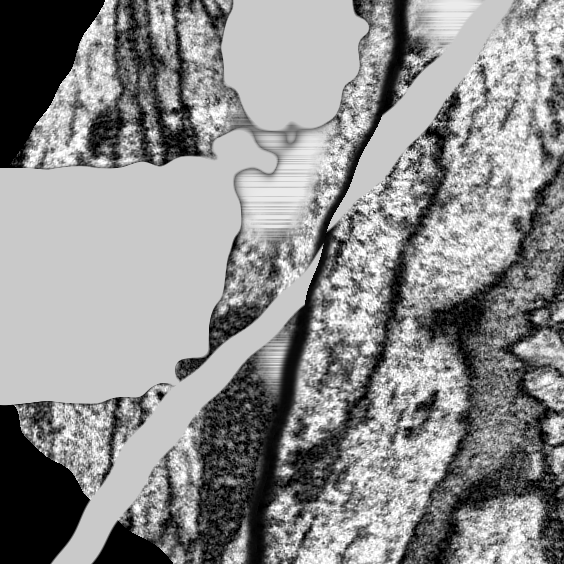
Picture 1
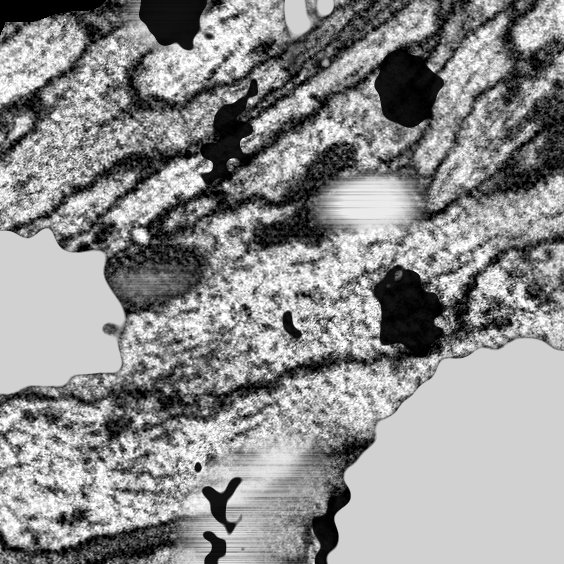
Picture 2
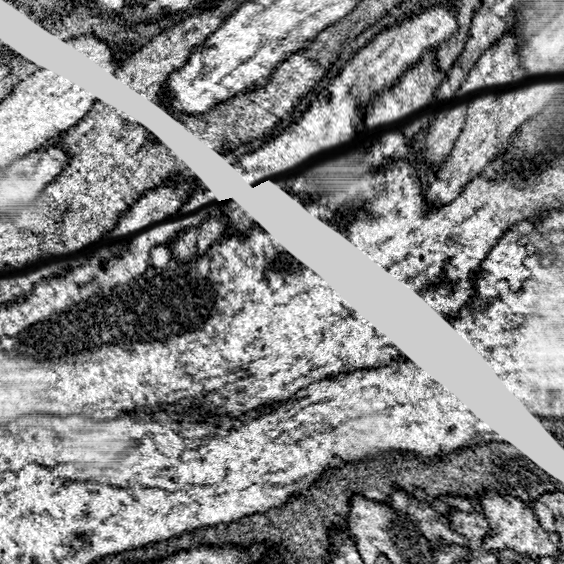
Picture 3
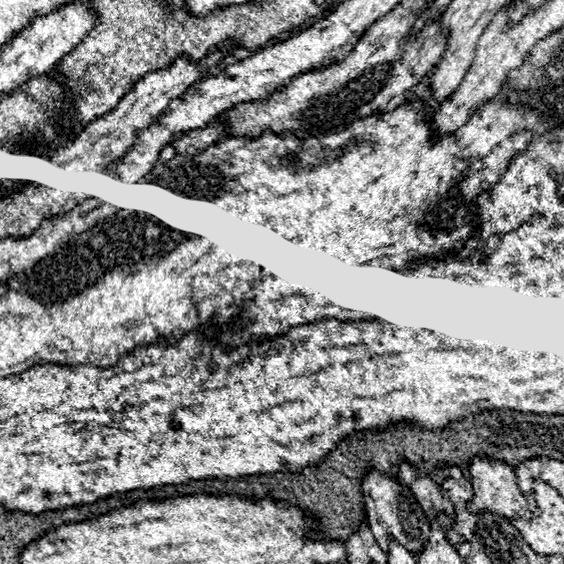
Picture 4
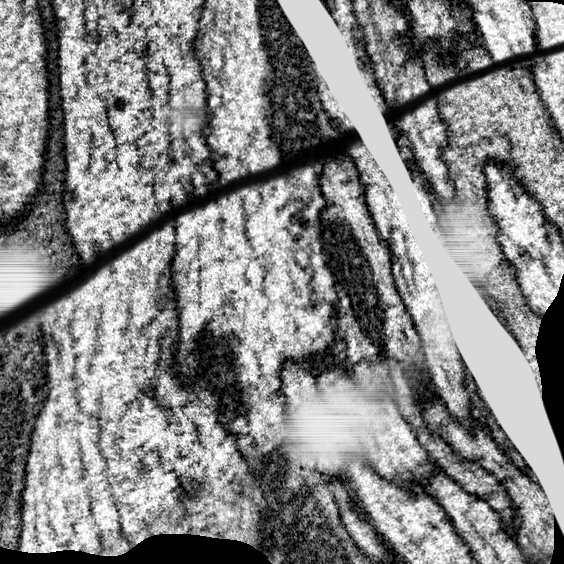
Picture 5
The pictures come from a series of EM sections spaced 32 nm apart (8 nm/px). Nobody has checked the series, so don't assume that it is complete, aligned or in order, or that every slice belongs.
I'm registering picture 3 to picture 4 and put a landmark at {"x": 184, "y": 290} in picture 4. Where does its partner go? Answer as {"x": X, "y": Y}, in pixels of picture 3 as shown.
{"x": 185, "y": 371}

